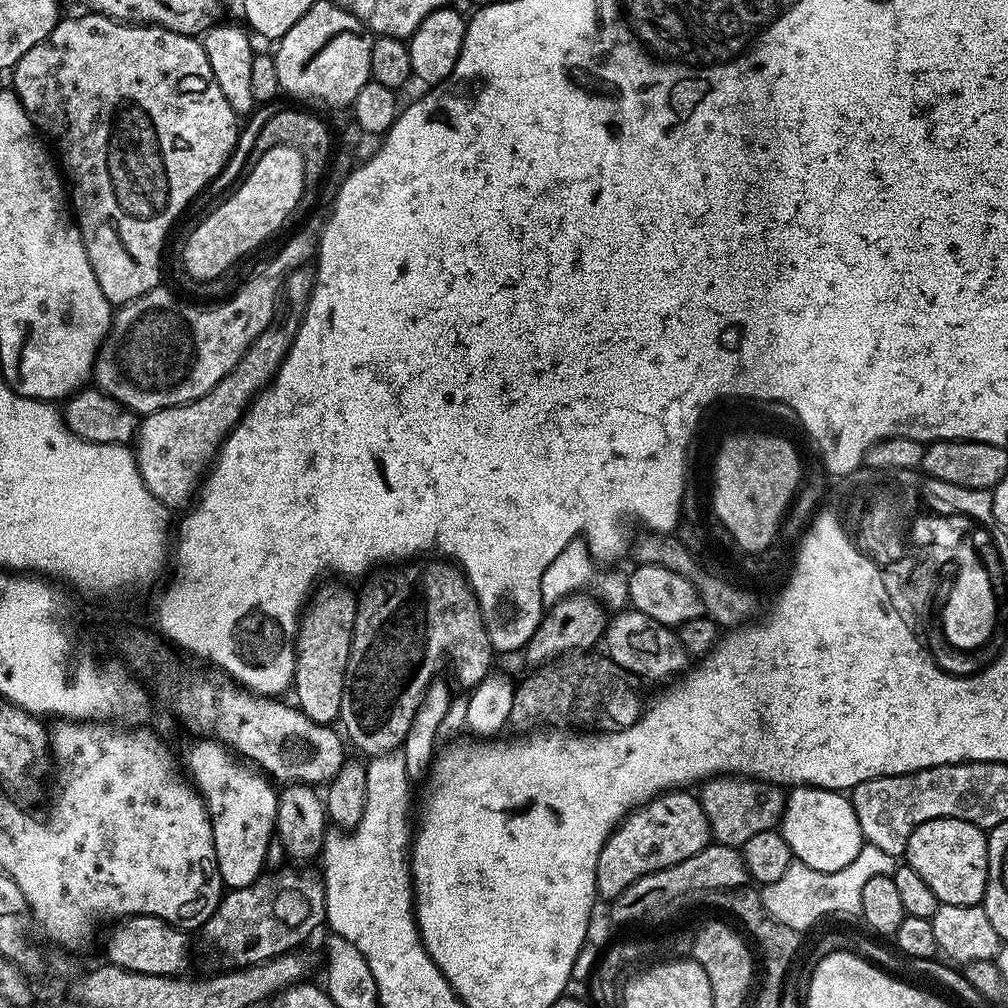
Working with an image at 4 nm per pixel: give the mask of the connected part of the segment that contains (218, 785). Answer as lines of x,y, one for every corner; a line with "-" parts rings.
200,738
197,741
197,744
188,752
189,773
187,772
187,775
196,791
203,795
204,802
208,806
208,817
212,820
214,846
221,878
229,889
245,888
254,879
252,864
258,864
258,866
264,864
266,850
275,833
278,792
273,781
263,771
257,770
251,763
241,762
220,741
211,738

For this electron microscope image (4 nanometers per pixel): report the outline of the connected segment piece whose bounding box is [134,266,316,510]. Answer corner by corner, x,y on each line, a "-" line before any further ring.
311,267
296,268
286,277
280,289
278,319
245,350
244,357
236,363
234,370
230,370
230,374
226,374
226,378
222,378
222,382
218,382
218,386
214,386
202,398
192,400
189,404
179,404
147,413
139,421
134,437
136,465
142,474
142,482
146,482
146,490
150,490
152,497
165,509
184,510
193,503
210,461
220,450
220,443
227,438
232,427
240,423
241,416
248,409
248,405
255,400
256,395
272,383
276,371
280,369
280,363
286,358
292,340
296,336
300,319
304,317
304,309
308,307
308,299
315,281
316,274

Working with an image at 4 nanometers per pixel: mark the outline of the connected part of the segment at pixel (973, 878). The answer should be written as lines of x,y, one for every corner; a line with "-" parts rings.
934,818
930,822
922,822
922,826
910,834
904,856
906,863
926,881
926,886
934,890
941,904
974,906
983,901
988,881
988,837
985,829
958,818

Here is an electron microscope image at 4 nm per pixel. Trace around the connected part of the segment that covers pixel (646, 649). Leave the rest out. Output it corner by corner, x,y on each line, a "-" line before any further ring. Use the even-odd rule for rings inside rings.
620,610
613,616
616,617
613,620
611,617
604,629
602,648
620,672
629,672
644,680
668,682
689,667
689,654
682,646
679,635
669,625
654,622
654,618
646,618
646,614
635,610

